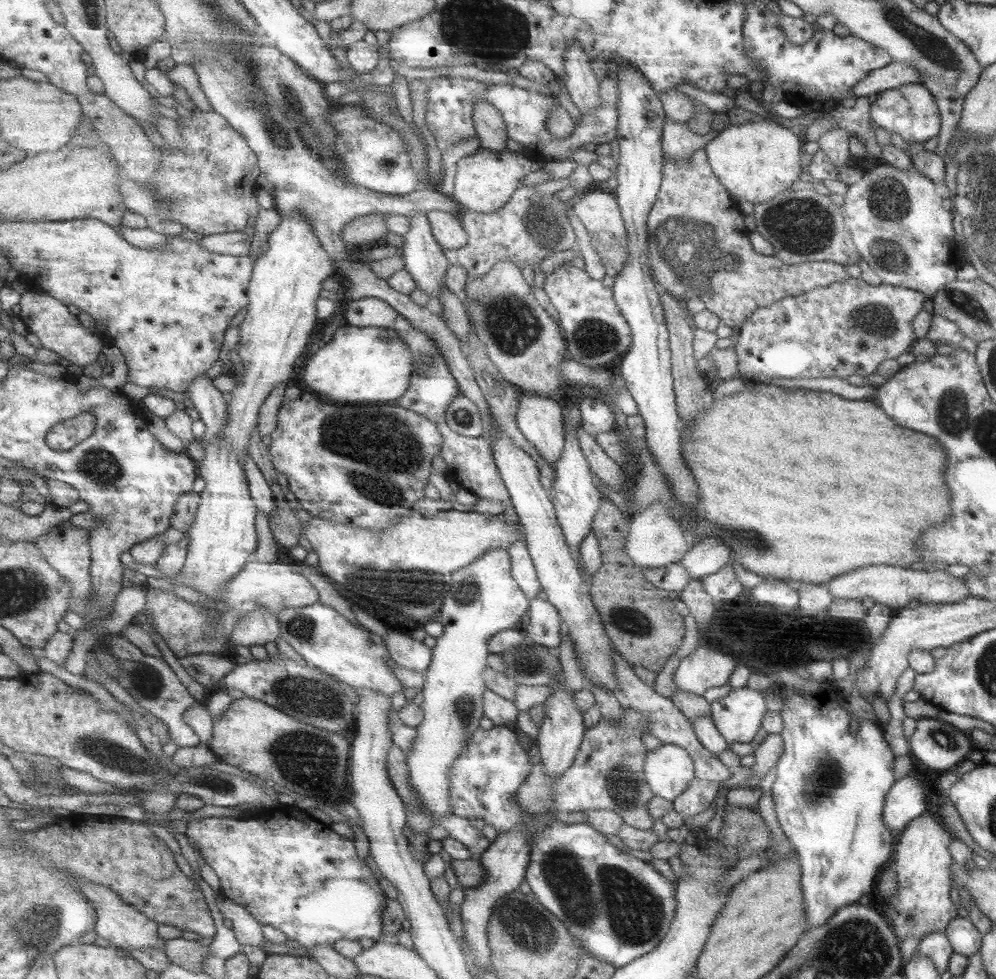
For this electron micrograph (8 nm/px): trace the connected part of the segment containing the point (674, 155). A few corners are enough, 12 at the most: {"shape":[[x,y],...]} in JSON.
{"shape":[[666,119],[662,156],[682,160],[705,148],[710,136],[695,135],[686,123]]}

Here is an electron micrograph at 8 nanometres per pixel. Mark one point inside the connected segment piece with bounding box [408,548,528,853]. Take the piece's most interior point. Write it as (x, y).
(453, 693)

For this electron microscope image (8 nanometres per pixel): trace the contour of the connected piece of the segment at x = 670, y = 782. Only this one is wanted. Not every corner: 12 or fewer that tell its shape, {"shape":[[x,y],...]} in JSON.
{"shape":[[663,743],[644,756],[644,779],[672,801],[694,779],[689,753]]}

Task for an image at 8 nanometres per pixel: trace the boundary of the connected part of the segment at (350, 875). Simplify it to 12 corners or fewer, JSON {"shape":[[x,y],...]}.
{"shape":[[279,804],[192,820],[220,892],[300,947],[385,942],[388,896]]}

